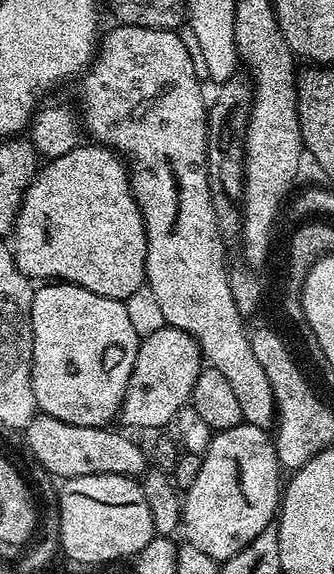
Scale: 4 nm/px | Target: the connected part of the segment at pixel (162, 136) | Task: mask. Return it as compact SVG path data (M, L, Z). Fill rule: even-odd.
M116 24L115 29L111 29L102 34L101 40L97 46L95 60L91 62L86 73L82 74L79 85L79 101L83 104L83 113L81 109L81 125L92 142L100 145L106 145L109 149L114 149L120 158L129 166L131 179L131 194L135 196L136 203L139 204L139 210L143 216L143 226L147 236L147 254L145 255L145 271L147 279L146 288L150 289L153 299L157 299L157 307L161 307L161 315L164 322L172 329L185 330L195 342L199 344L199 351L202 360L210 368L221 371L225 379L229 379L229 384L234 392L237 403L243 412L243 420L253 427L261 427L270 430L276 424L277 414L275 411L275 396L273 387L269 387L269 378L257 363L257 355L253 355L251 338L248 330L243 330L245 320L238 315L237 307L234 305L233 295L230 294L228 272L228 258L223 258L223 248L225 242L217 227L217 218L213 213L213 203L210 199L209 183L207 182L207 170L204 168L207 164L207 137L208 137L208 98L203 98L204 87L201 81L193 71L193 62L189 59L184 44L179 38L178 32L174 29L154 29L153 27L137 27L136 25Z

